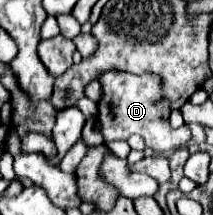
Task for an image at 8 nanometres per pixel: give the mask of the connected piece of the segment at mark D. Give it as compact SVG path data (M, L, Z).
M107 71L101 75L103 85L103 97L99 101L99 123L105 137L105 143L115 139L129 139L133 133L141 135L147 143L147 147L155 149L157 153L165 149L175 149L181 143L187 143L191 133L183 125L179 129L171 129L169 119L163 119L163 115L169 115L169 103L161 97L161 85L157 75L131 75L131 73L119 73L119 71Z

